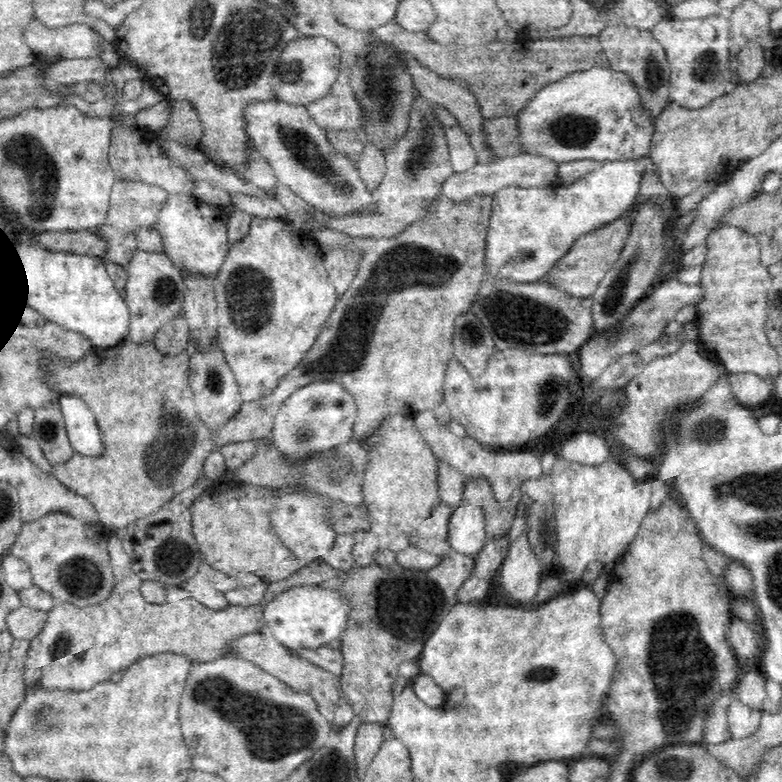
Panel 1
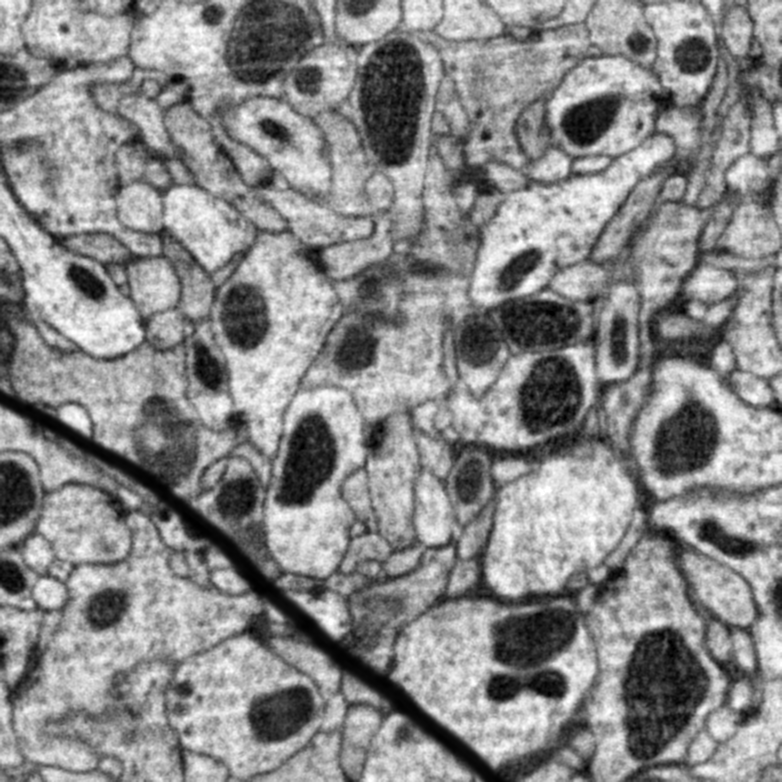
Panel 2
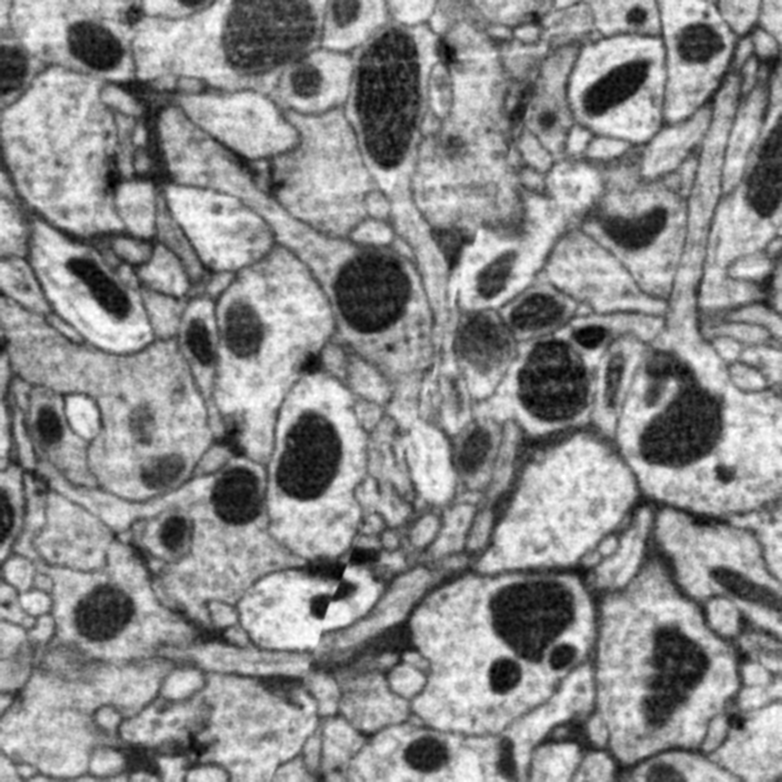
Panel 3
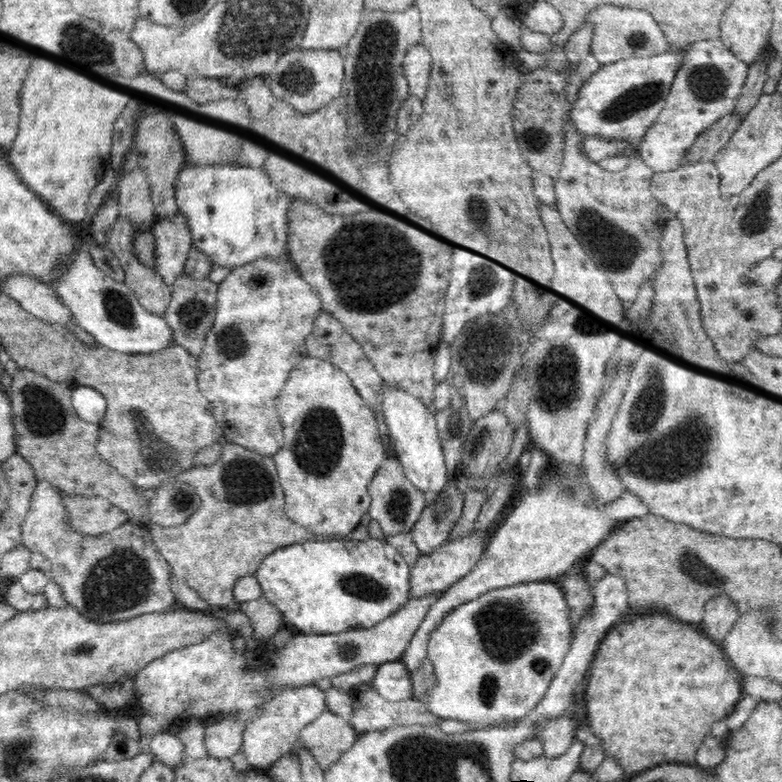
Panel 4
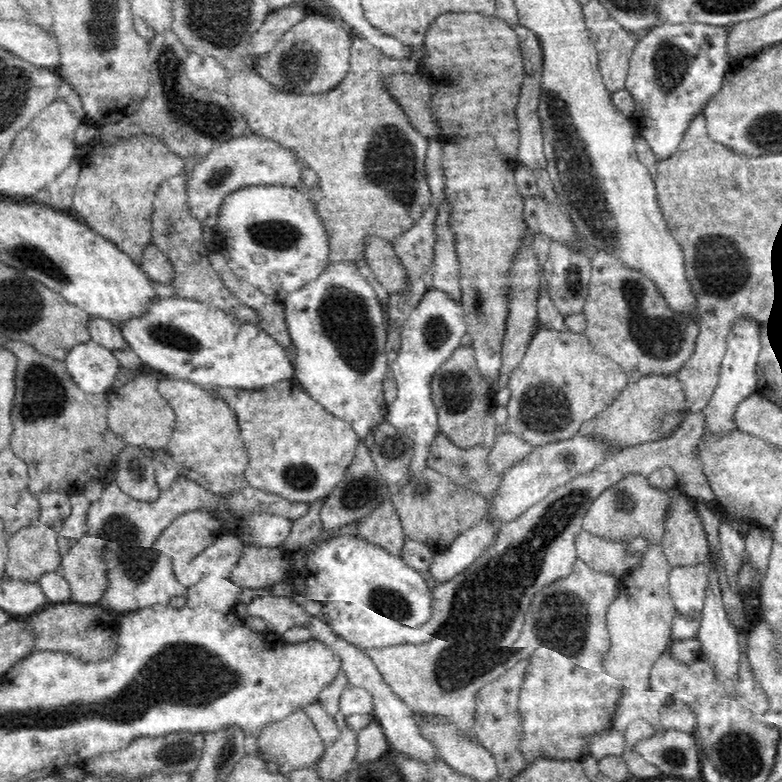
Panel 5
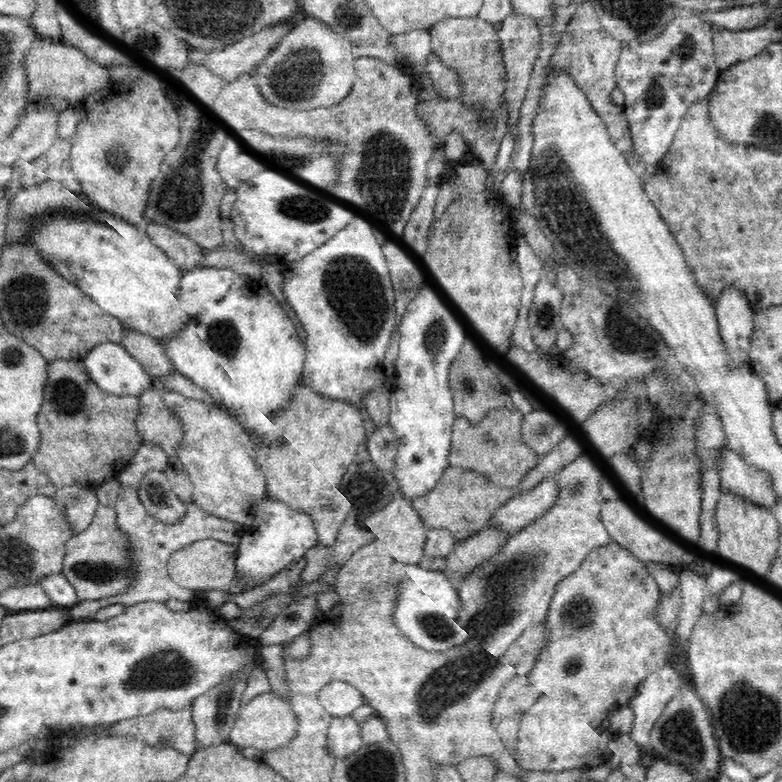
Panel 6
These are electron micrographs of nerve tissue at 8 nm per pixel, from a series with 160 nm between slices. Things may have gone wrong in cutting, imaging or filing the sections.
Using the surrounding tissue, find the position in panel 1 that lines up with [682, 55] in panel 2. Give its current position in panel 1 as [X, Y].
[693, 65]

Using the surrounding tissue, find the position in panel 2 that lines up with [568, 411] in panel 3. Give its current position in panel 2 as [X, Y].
[561, 425]

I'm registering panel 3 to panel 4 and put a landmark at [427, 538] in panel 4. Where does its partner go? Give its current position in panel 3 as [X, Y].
[426, 530]

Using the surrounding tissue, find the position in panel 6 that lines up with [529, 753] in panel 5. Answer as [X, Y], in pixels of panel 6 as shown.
[545, 759]

